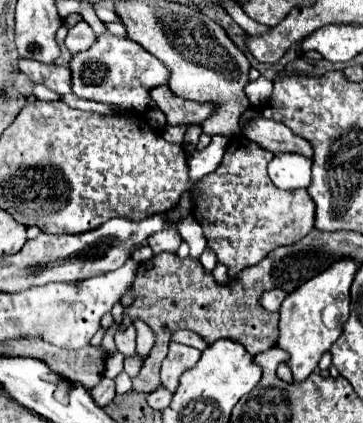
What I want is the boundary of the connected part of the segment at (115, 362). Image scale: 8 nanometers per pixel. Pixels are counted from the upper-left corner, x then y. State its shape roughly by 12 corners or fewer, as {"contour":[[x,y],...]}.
{"contour":[[112,353],[104,375],[114,379],[122,371],[124,357]]}

